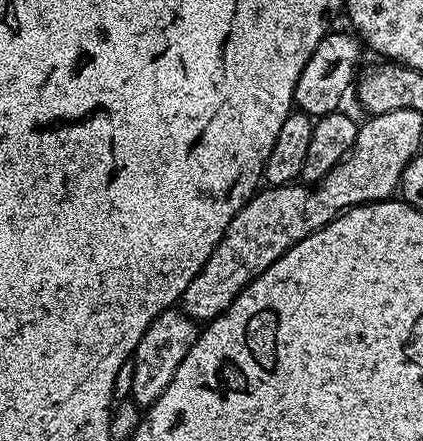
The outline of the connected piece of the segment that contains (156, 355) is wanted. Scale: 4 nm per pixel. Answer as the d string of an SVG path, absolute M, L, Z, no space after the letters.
M169 310L156 315L132 353L134 382L131 403L141 404L141 409L147 410L154 401L162 398L166 386L170 386L170 378L174 378L174 370L182 366L182 358L186 358L190 346L194 346L197 335L197 321L191 320L183 310Z

